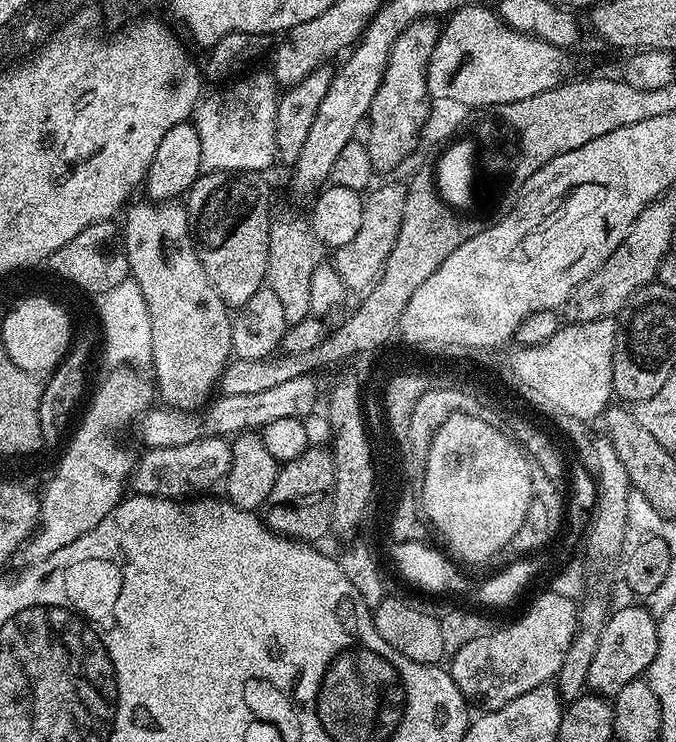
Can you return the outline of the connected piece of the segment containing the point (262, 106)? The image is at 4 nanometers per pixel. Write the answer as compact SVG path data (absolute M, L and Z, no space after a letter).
M268 70L256 72L253 76L248 75L233 79L224 86L229 88L224 88L213 96L205 95L197 103L194 109L194 123L198 130L198 138L202 142L201 169L209 172L264 174L272 163L277 163L274 142L278 99L276 78Z

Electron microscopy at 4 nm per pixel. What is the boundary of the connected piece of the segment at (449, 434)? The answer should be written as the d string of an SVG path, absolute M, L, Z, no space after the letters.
M458 412L446 418L432 436L425 464L423 514L430 521L431 527L436 527L444 535L445 542L466 563L491 561L498 550L508 548L513 543L518 528L526 518L527 508L533 501L529 461L520 444L511 435L495 429L482 418L470 417L468 414Z

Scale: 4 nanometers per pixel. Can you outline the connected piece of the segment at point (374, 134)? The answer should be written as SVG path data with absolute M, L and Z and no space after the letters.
M435 19L415 20L398 36L390 50L388 65L378 86L378 94L374 94L374 102L370 102L366 117L366 143L370 162L377 173L398 167L412 151L417 151L430 105L428 63L440 37L440 30L441 25Z

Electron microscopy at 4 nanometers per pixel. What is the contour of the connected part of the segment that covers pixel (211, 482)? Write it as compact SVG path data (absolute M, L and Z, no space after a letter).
M215 436L186 446L150 448L145 456L135 461L131 472L130 488L138 496L161 496L167 500L181 501L208 494L212 487L219 485L230 470L232 445L225 437Z

